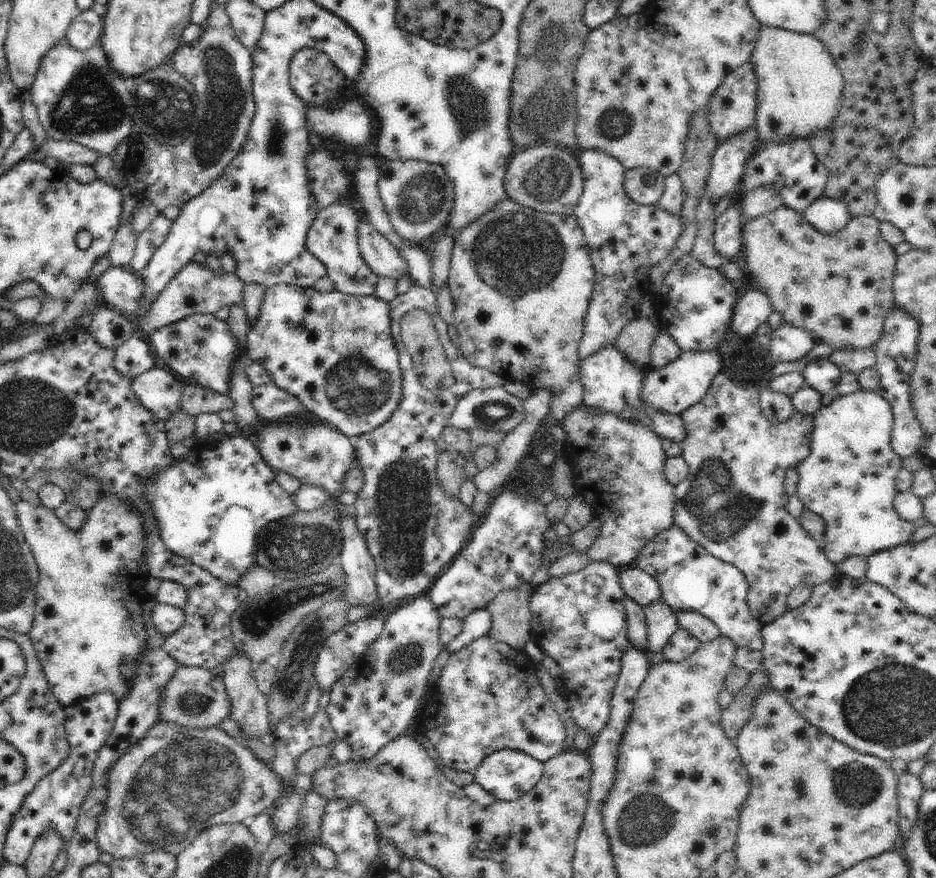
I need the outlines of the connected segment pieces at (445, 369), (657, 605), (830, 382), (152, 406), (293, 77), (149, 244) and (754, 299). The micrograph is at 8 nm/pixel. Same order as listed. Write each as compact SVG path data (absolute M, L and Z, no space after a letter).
M412 309L401 320L401 338L411 357L419 381L429 391L436 394L454 387L455 375L453 360L448 355L443 341L437 332L437 325L431 314L424 309Z
M661 599L644 607L647 620L648 654L654 659L660 656L662 648L668 646L672 635L679 629L677 613Z
M818 358L808 362L803 372L805 386L818 390L822 396L836 392L841 376L842 371L834 362L830 362L829 358Z
M155 365L135 378L132 390L144 408L152 411L156 420L170 420L182 410L184 385L172 372Z
M304 47L292 55L289 64L289 81L296 93L296 96L310 108L310 106L324 106L330 108L332 100L338 100L343 94L345 88L346 76L339 72L336 64L330 60L330 57L320 51L318 47Z
M159 212L158 216L152 220L152 224L140 234L134 248L132 262L129 264L132 272L141 272L145 266L148 266L154 252L164 244L172 223L173 221L164 213Z
M752 289L743 293L737 302L729 331L736 336L751 335L772 314L772 304L762 290Z

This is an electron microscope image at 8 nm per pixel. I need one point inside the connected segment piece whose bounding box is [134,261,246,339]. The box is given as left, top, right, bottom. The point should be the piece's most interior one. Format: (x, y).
(195, 289)

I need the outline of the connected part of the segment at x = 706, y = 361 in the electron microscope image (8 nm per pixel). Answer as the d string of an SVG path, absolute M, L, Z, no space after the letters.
M720 346L714 350L700 350L700 352L682 351L680 358L668 366L646 370L644 380L642 380L640 398L644 400L644 404L648 404L660 412L681 415L684 410L694 406L706 394L713 378L720 373L722 373Z

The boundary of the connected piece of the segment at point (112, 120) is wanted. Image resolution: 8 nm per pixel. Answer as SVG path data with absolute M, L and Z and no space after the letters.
M63 41L42 58L30 96L47 138L80 143L111 155L129 136L133 125L132 82L132 76L124 78L112 70L102 47L94 45L86 52L78 52Z

